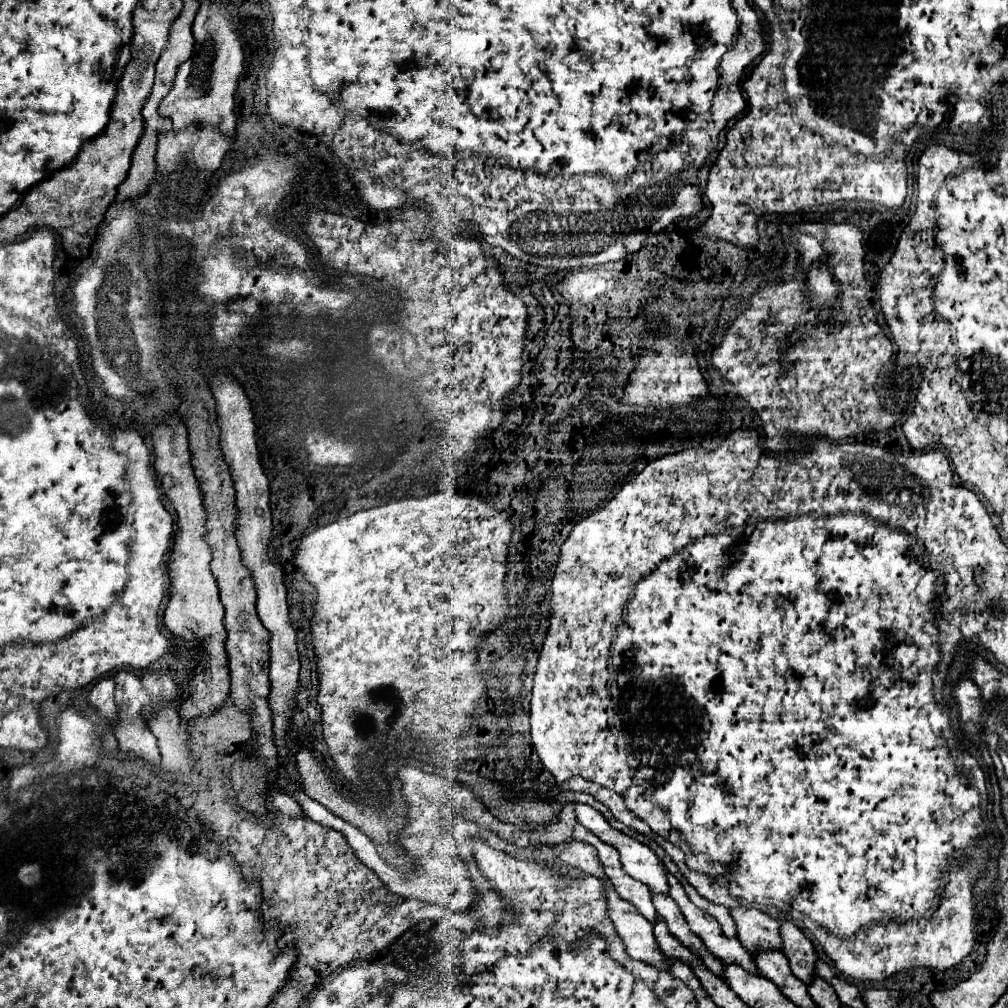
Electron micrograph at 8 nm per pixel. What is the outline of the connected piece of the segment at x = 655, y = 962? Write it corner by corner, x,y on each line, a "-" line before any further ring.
606,884
604,894
608,898
608,914
624,940
626,952
658,970
670,970
674,958
666,956
656,944
652,924
628,900
620,898
610,884

